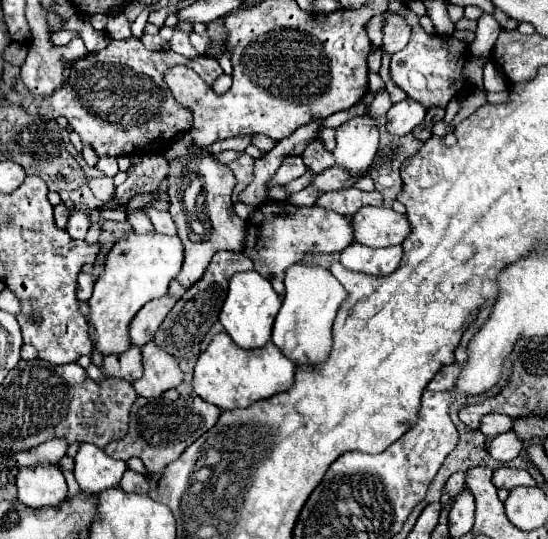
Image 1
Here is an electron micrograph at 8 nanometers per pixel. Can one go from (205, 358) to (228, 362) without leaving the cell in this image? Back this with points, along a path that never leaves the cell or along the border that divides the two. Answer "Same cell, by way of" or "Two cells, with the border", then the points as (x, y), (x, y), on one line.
Same cell, by way of (218, 362)

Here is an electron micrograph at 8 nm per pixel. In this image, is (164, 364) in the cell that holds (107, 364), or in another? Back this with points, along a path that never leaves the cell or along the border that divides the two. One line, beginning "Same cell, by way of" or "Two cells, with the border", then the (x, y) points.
Two cells, with the border (132, 384), (134, 381), (141, 379), (143, 375), (143, 361), (141, 358), (141, 348)

